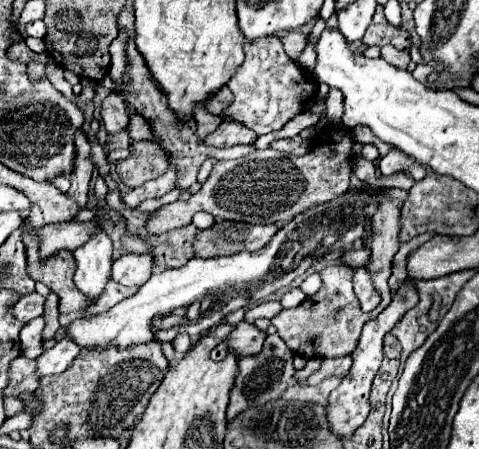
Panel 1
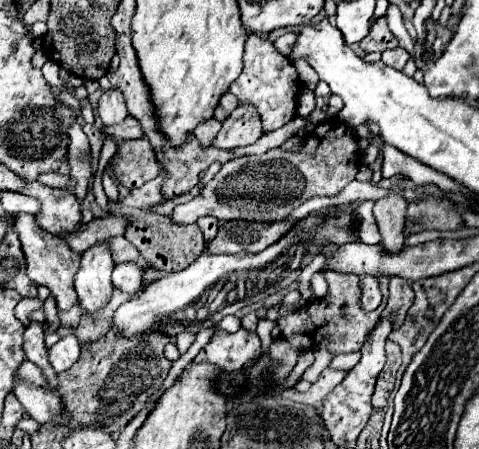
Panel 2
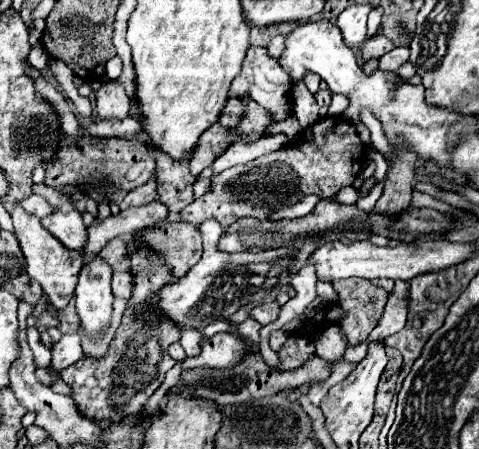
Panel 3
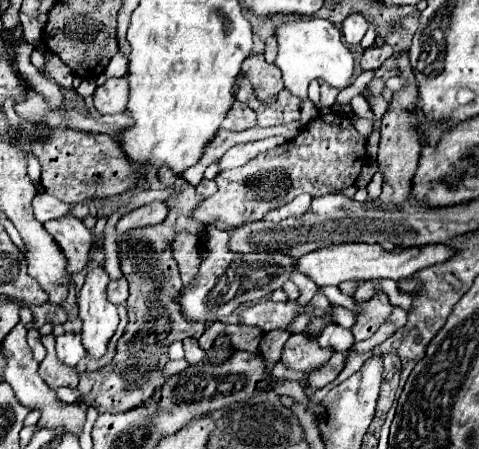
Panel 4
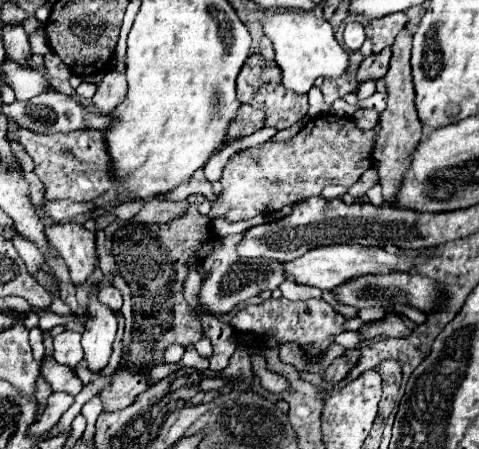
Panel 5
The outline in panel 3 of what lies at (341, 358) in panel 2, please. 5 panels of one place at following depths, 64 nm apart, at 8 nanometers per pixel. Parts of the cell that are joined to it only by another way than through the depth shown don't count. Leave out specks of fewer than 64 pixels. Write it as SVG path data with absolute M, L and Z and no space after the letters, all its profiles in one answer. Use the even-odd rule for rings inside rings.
M364 342L364 344L360 344L360 346L354 346L354 348L348 348L348 350L344 352L342 360L344 360L344 362L350 362L350 364L358 364L358 362L366 356L366 346L368 346L368 342Z

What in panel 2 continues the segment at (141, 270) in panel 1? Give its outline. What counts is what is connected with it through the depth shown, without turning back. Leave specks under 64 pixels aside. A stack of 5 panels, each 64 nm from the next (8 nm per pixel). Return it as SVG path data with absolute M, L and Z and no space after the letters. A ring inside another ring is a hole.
M120 262L114 266L112 272L112 282L116 288L130 292L130 294L138 294L144 286L144 268L136 262Z

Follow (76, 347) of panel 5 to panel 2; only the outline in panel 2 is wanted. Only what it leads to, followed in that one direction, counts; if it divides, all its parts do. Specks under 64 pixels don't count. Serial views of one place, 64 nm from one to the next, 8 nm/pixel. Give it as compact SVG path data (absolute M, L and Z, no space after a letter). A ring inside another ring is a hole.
M74 334L60 338L50 350L48 350L48 362L54 368L56 374L72 368L80 356L80 344Z

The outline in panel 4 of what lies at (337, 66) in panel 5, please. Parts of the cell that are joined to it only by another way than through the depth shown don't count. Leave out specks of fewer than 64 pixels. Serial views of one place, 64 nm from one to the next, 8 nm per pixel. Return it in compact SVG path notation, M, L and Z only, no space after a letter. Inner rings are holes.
M300 18L294 22L286 22L276 28L278 38L278 56L276 66L282 70L284 86L301 98L300 123L306 127L308 123L319 116L319 111L308 97L308 84L310 80L318 78L328 82L330 86L344 90L350 86L354 76L354 62L350 48L340 40L340 30L330 22L322 18Z

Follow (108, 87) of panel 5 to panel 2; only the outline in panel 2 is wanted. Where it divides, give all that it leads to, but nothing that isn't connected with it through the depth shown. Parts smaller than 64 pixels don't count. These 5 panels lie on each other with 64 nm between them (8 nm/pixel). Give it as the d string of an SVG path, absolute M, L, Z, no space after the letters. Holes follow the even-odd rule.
M106 90L100 96L98 116L106 128L124 122L124 118L128 116L128 110L126 110L126 102L118 90Z

